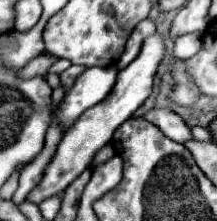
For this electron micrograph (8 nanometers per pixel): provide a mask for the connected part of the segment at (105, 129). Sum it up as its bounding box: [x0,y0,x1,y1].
[29,33,165,205]

